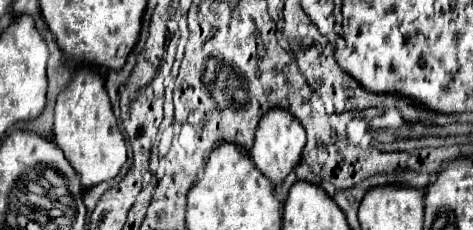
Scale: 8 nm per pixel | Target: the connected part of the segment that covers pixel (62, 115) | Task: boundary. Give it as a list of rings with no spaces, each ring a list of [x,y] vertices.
[[[82,66],[60,90],[54,108],[54,142],[60,146],[74,172],[80,176],[84,188],[92,188],[100,182],[112,180],[124,166],[124,136],[118,130],[118,122],[114,118],[104,80],[96,70]]]

